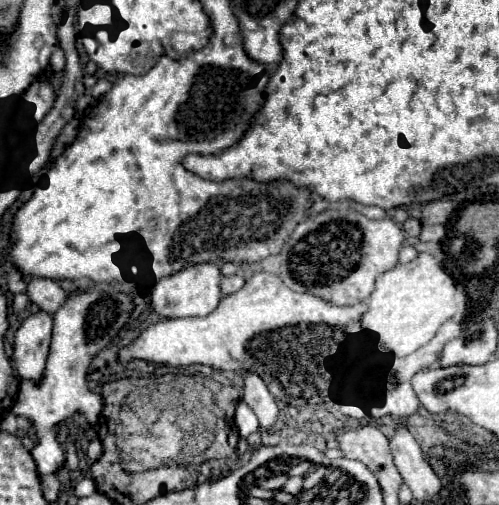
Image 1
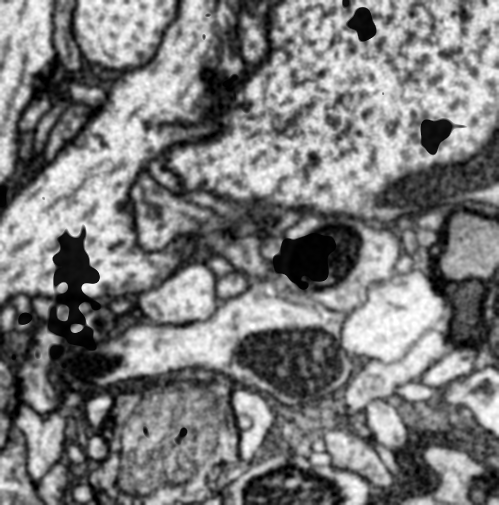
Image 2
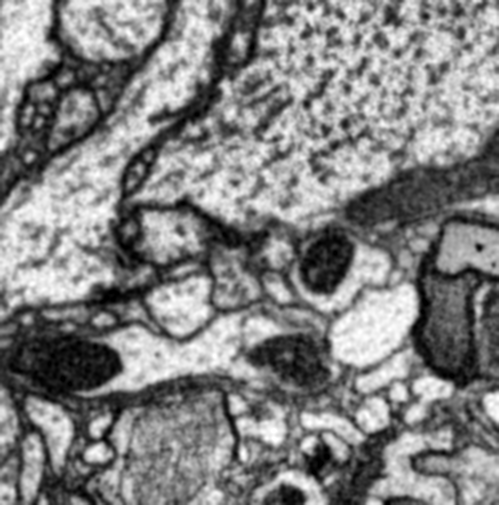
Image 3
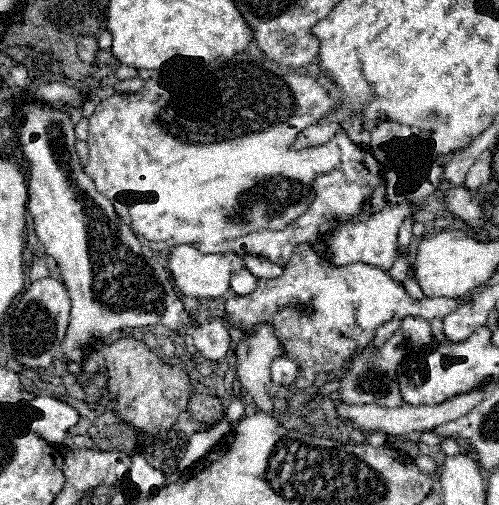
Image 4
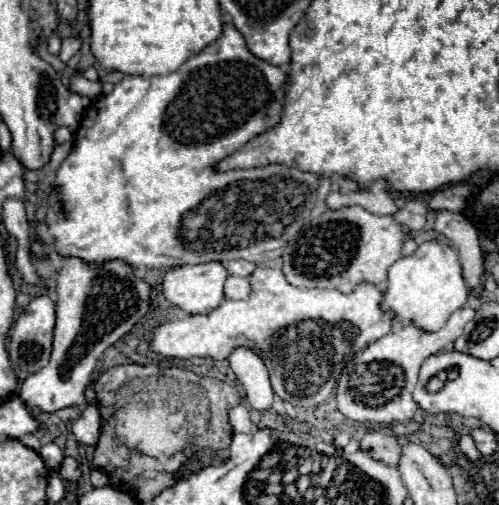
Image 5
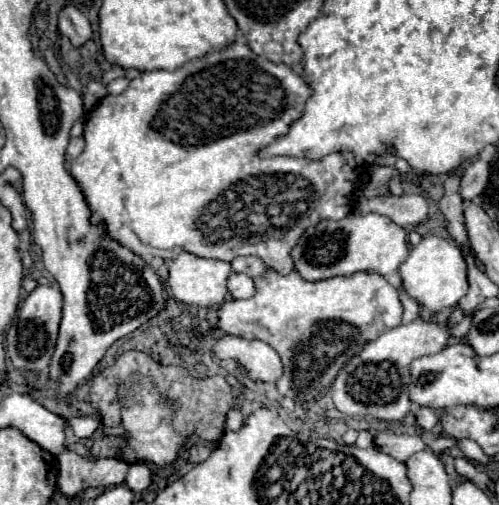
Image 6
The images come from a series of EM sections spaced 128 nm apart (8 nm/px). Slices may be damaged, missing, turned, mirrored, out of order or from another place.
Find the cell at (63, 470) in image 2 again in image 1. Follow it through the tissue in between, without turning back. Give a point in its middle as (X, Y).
(51, 485)

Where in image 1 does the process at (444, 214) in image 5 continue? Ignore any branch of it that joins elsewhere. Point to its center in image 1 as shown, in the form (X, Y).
(430, 233)

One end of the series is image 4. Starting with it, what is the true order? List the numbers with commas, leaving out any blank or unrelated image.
4, 6, 5, 1, 2, 3

